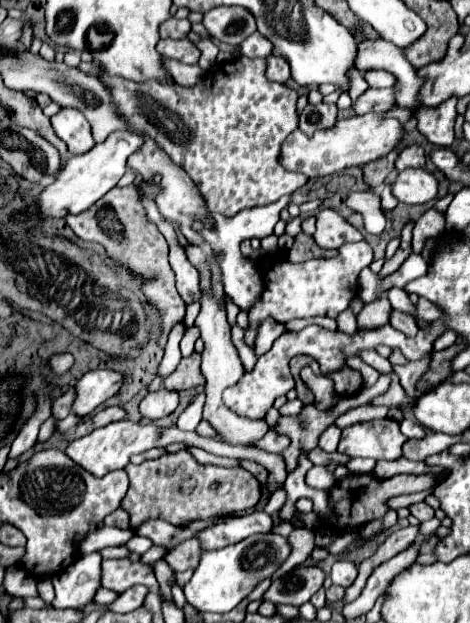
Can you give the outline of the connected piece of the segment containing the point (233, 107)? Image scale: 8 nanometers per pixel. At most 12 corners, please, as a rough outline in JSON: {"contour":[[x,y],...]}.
{"contour":[[265,59],[195,87],[101,75],[119,113],[233,217],[307,179],[277,161],[297,91]]}

